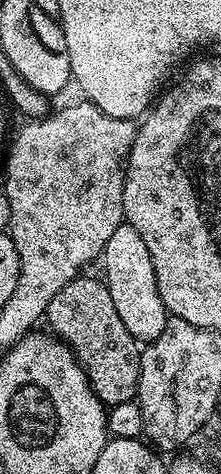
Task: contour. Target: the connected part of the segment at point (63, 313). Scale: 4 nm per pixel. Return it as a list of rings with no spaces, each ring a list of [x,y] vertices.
[[[79,275],[64,286],[48,303],[45,324],[53,336],[63,340],[74,351],[78,364],[86,373],[94,393],[109,407],[135,400],[140,379],[142,349],[130,334],[120,315],[116,315],[116,303],[108,295],[105,280]]]

